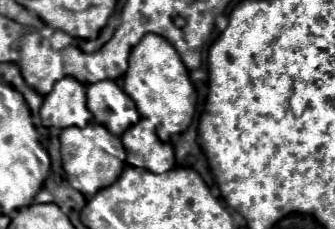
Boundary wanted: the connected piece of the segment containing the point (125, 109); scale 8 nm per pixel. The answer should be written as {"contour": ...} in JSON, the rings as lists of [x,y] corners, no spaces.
{"contour":[[[110,79],[88,85],[86,95],[88,109],[92,111],[94,119],[108,127],[108,131],[114,135],[122,135],[128,127],[140,121],[136,103]]]}

